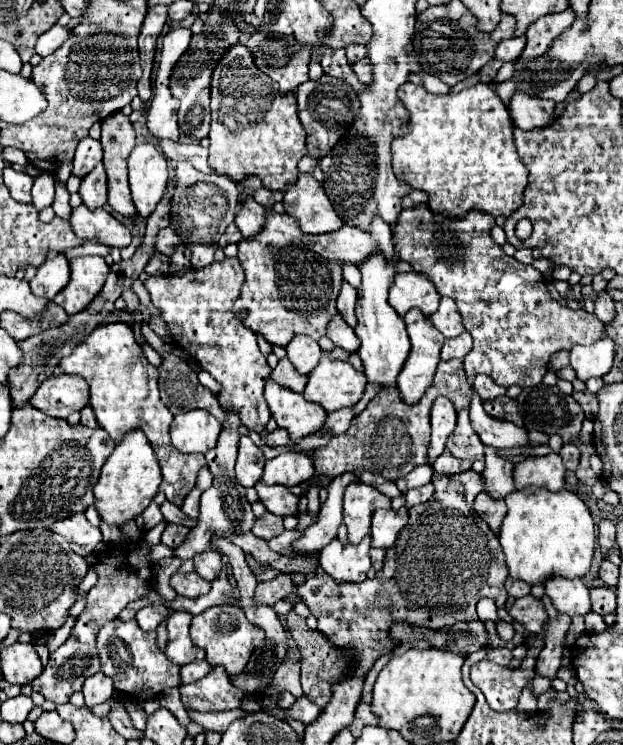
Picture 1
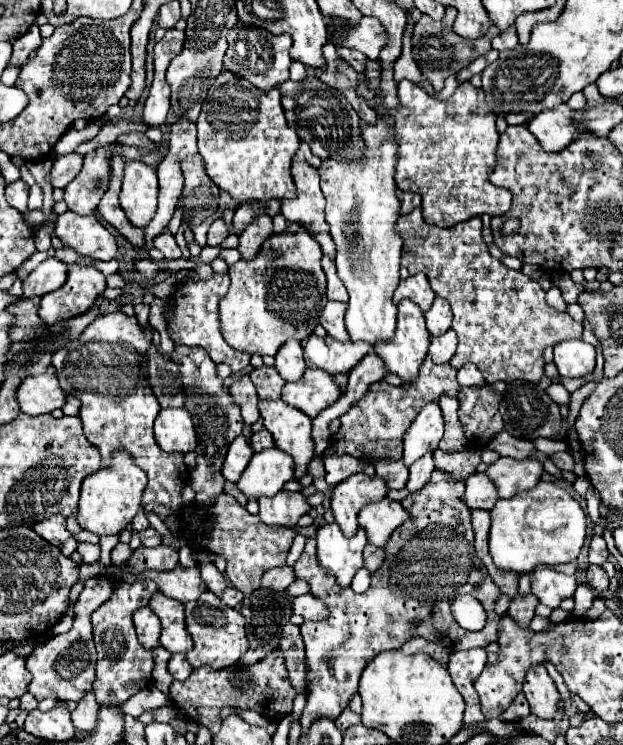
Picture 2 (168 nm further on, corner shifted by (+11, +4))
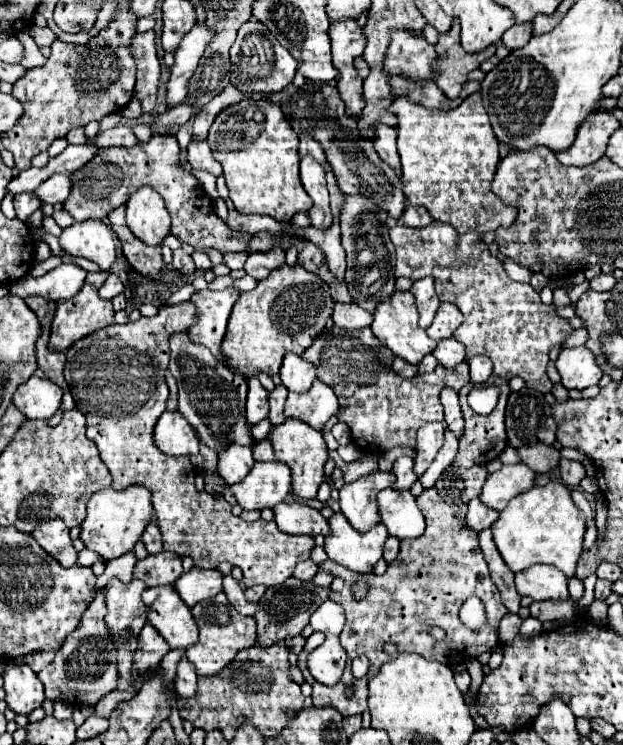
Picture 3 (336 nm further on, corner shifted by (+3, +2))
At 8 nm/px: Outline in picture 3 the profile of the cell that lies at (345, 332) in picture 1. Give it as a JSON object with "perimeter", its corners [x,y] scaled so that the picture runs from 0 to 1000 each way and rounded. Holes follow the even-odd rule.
{"perimeter":[[[538,407],[538,417],[535,417],[535,431],[538,439],[547,442],[583,442],[596,436],[596,423],[573,412],[573,407]]]}

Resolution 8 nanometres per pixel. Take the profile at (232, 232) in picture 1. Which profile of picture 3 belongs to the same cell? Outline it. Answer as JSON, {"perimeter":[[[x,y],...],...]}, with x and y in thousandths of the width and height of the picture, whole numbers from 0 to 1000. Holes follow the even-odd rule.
{"perimeter":[[[249,179],[242,184],[242,189],[236,192],[223,192],[217,197],[175,197],[175,200],[162,200],[133,227],[120,230],[124,240],[117,246],[114,262],[111,267],[101,272],[101,278],[120,291],[120,297],[136,297],[136,294],[169,294],[185,278],[191,278],[194,272],[201,272],[207,267],[207,262],[226,251],[226,248],[242,248],[249,251],[252,259],[258,259],[258,264],[265,267],[265,275],[271,281],[271,289],[278,294],[278,307],[274,313],[294,323],[303,326],[313,337],[326,337],[332,332],[342,332],[355,340],[361,337],[432,337],[441,326],[451,329],[454,334],[474,329],[480,337],[480,350],[486,353],[486,358],[493,364],[509,366],[515,374],[522,374],[531,385],[531,396],[538,404],[547,407],[560,407],[563,399],[557,393],[557,383],[544,374],[538,374],[518,348],[518,340],[512,332],[506,332],[499,323],[480,323],[470,315],[457,315],[457,313],[409,313],[396,315],[396,313],[380,313],[374,307],[368,307],[358,294],[352,294],[345,289],[345,275],[339,272],[339,267],[316,256],[316,240],[307,232],[297,232],[287,221],[287,192],[278,181],[258,181]]]}

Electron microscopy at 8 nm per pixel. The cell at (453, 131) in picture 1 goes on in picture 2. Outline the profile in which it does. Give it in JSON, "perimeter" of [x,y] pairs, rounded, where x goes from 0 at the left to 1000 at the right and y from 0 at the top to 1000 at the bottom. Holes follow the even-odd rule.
{"perimeter":[[[644,109],[637,114],[640,144],[631,149],[634,160],[634,192],[637,192],[637,221],[634,221],[634,246],[644,256],[663,256],[679,264],[679,291],[701,305],[727,305],[740,297],[772,289],[811,289],[820,278],[817,254],[804,254],[785,246],[785,232],[795,221],[795,200],[801,179],[795,173],[795,157],[778,138],[778,125],[762,119],[753,109],[740,111],[737,119],[717,133],[705,136],[685,122],[660,109]]]}

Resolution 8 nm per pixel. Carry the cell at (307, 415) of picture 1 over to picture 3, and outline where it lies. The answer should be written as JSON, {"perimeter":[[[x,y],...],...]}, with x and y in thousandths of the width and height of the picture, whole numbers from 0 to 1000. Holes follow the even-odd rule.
{"perimeter":[[[461,562],[457,568],[435,573],[432,589],[441,603],[441,616],[454,619],[467,627],[470,662],[486,670],[502,670],[509,664],[512,651],[518,648],[518,640],[522,640],[518,624],[525,619],[525,597],[518,592],[518,584],[509,576],[496,573],[493,568],[483,568],[480,562]]]}

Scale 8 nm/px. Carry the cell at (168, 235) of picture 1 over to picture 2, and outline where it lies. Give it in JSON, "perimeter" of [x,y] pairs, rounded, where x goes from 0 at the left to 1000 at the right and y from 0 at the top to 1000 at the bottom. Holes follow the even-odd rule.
{"perimeter":[[[274,313],[252,315],[249,318],[249,334],[255,334],[265,342],[265,348],[287,348],[287,345],[294,345],[291,342],[291,334],[281,326],[281,318]]]}

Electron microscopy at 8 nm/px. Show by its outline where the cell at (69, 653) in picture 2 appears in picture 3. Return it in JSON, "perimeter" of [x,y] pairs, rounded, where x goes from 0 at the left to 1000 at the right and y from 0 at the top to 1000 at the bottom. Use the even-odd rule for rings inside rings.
{"perimeter":[[[159,793],[146,807],[124,844],[108,852],[101,868],[91,874],[85,890],[66,898],[59,906],[72,919],[72,936],[82,941],[104,941],[114,946],[152,946],[165,933],[188,922],[185,903],[185,868],[169,839],[169,796]]]}

